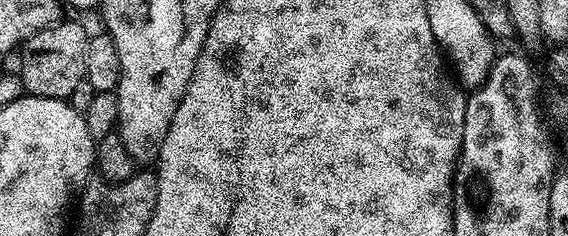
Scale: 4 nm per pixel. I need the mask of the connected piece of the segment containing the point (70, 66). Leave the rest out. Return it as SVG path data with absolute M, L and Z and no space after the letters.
M63 20L36 32L19 49L18 75L25 93L63 100L71 97L74 86L85 83L84 67L89 29L84 29L76 20Z

